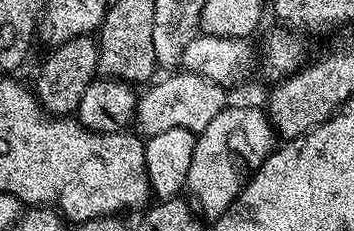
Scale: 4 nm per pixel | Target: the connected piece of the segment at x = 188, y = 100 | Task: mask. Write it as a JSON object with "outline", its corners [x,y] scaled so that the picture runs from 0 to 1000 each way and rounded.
{"outline":[[[503,303],[480,325],[492,320],[494,329],[480,329],[472,346],[449,342],[427,359],[410,385],[415,398],[404,394],[390,420],[390,450],[379,463],[379,537],[404,593],[463,580],[463,563],[489,554],[517,554],[551,580],[573,571],[588,528],[599,528],[599,511],[610,511],[621,476],[644,463],[641,385],[630,368],[602,364],[593,346],[523,303]]]}

